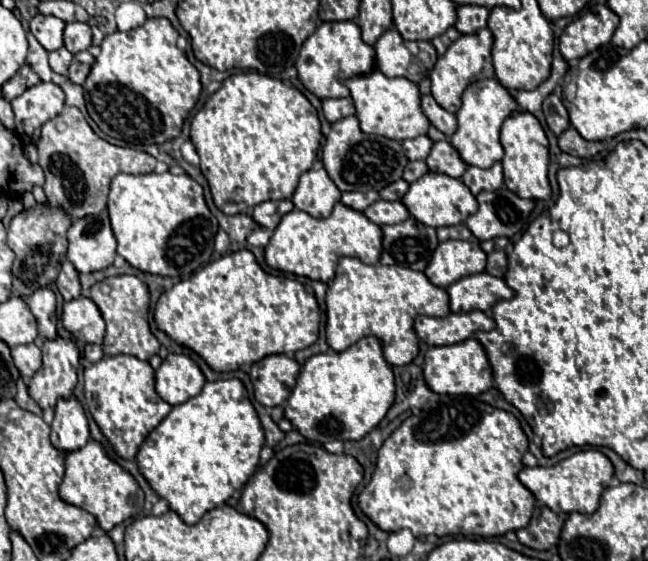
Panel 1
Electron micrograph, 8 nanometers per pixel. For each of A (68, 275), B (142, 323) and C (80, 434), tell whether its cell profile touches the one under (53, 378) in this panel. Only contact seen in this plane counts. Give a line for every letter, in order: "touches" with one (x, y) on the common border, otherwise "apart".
A: apart
B: apart
C: touches (58, 399)

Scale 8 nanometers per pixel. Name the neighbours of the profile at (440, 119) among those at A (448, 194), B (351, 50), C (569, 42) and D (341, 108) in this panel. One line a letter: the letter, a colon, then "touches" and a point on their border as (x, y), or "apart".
A: apart
B: apart
C: apart
D: apart

